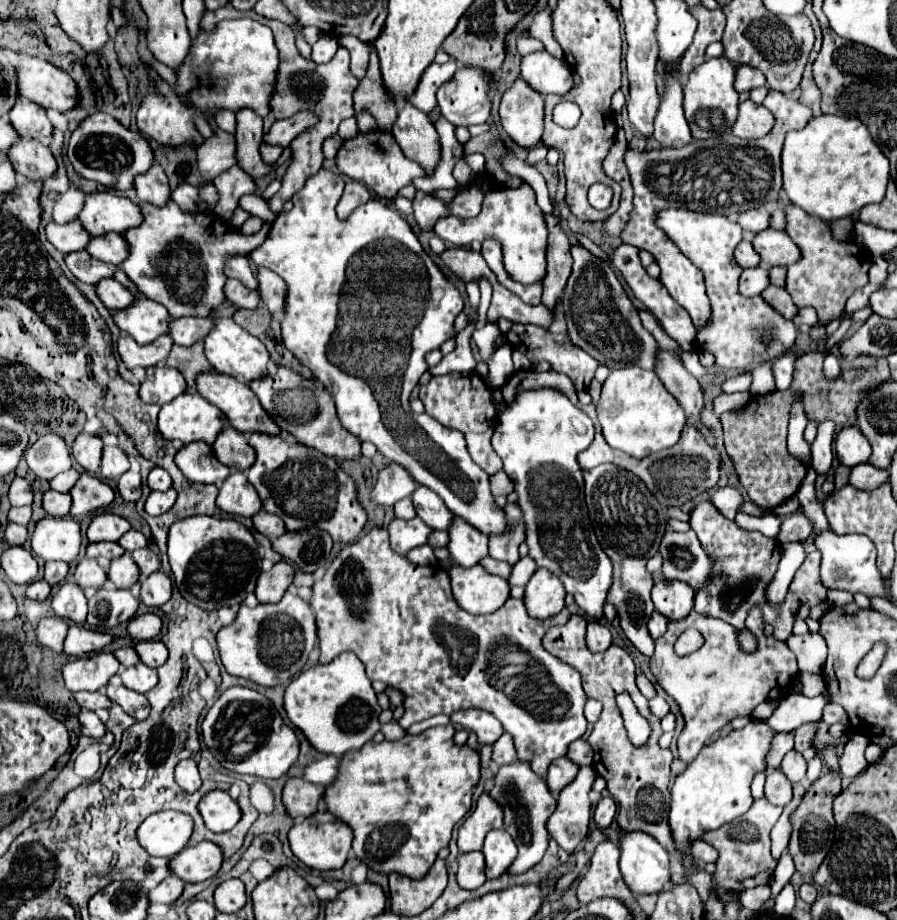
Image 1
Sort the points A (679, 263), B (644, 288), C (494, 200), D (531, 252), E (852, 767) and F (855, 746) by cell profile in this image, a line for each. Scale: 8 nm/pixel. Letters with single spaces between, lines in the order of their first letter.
A
B
C D
E F

